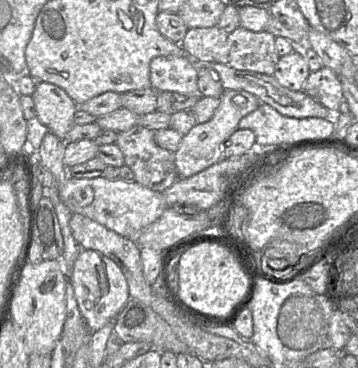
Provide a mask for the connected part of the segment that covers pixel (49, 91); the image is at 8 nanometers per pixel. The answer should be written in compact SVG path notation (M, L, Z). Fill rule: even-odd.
M37 82L31 97L36 109L36 118L52 134L63 140L74 126L78 105L62 88L47 82Z

